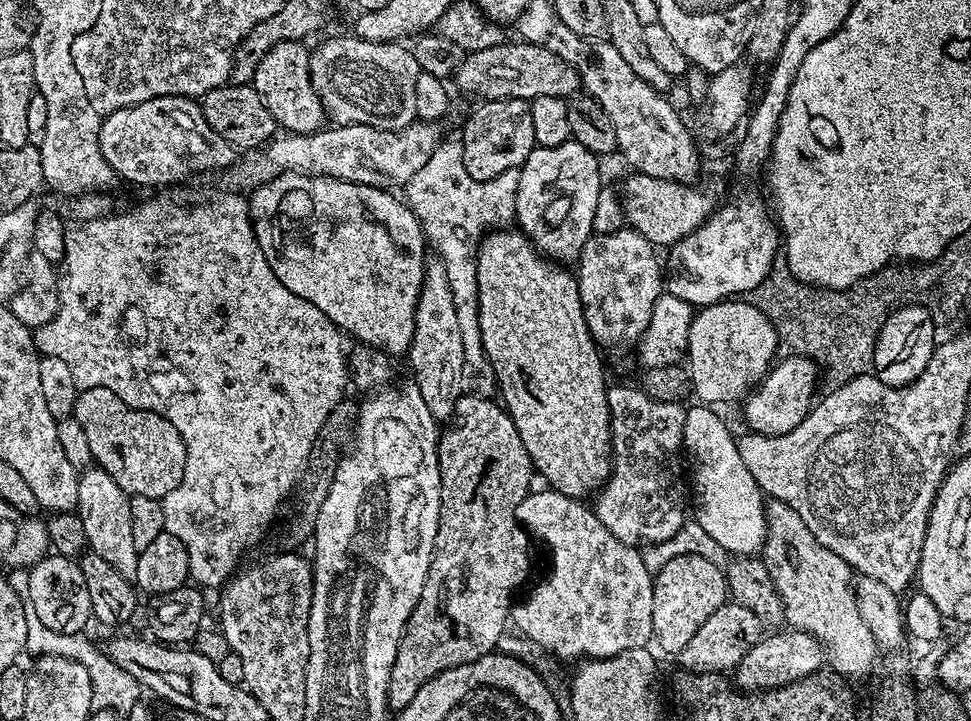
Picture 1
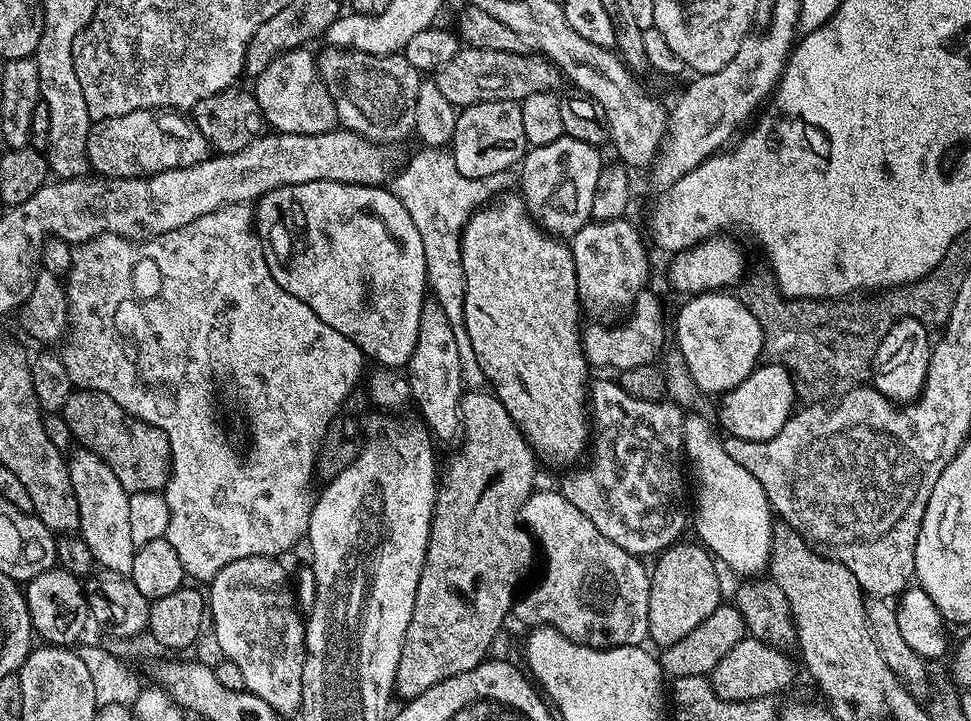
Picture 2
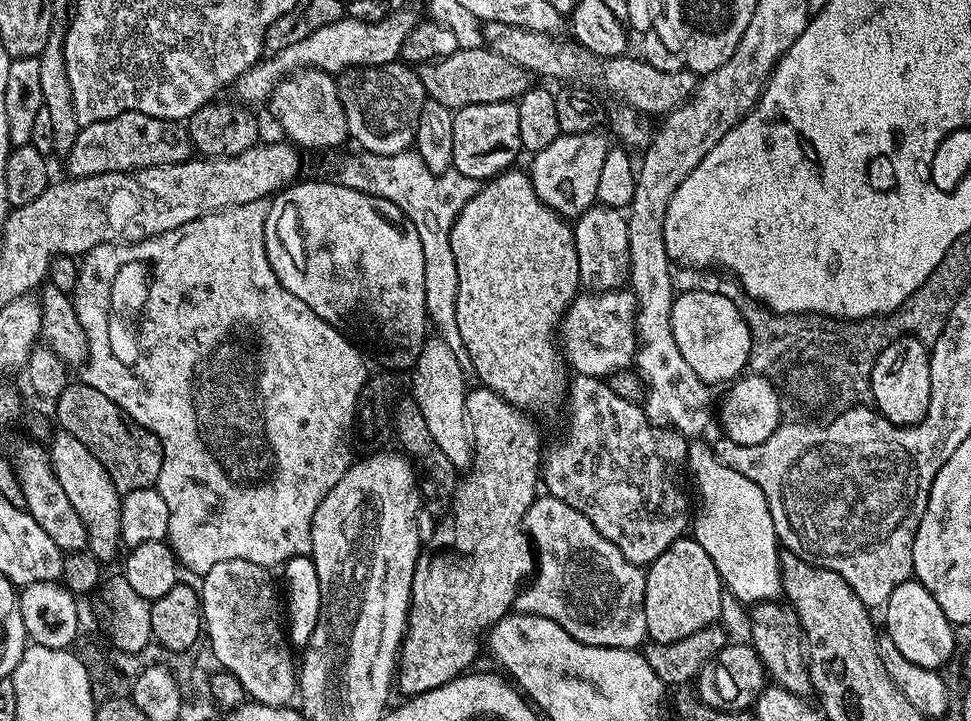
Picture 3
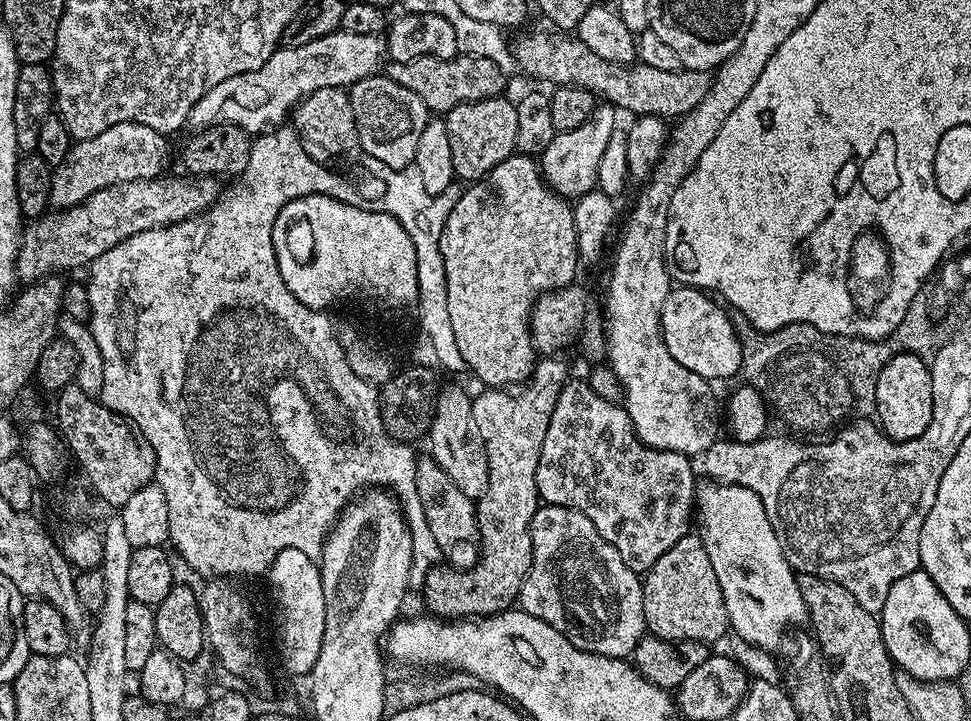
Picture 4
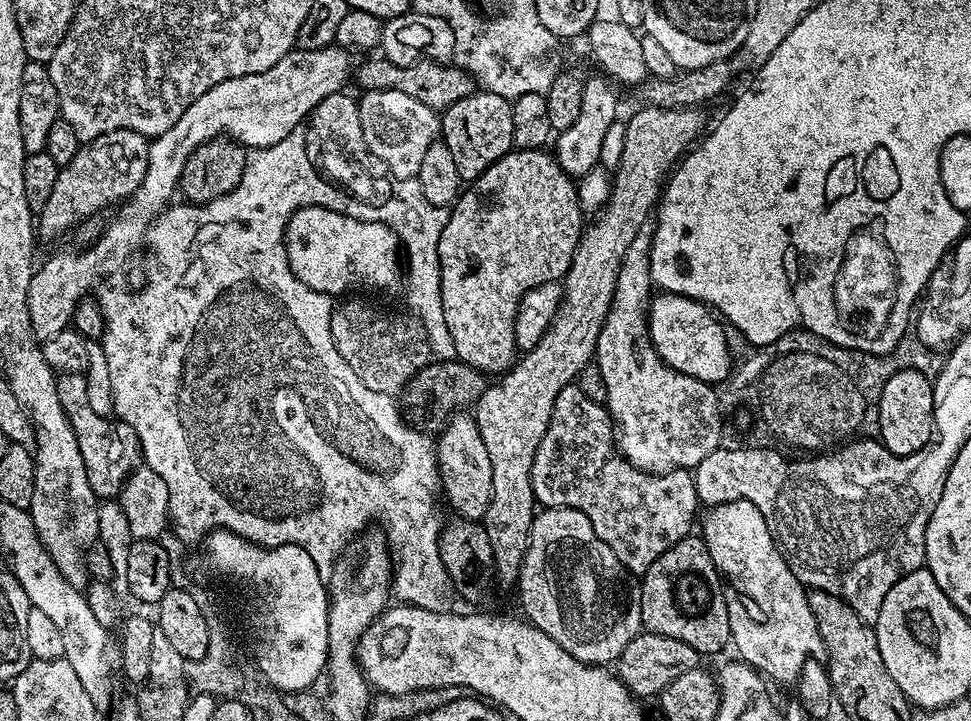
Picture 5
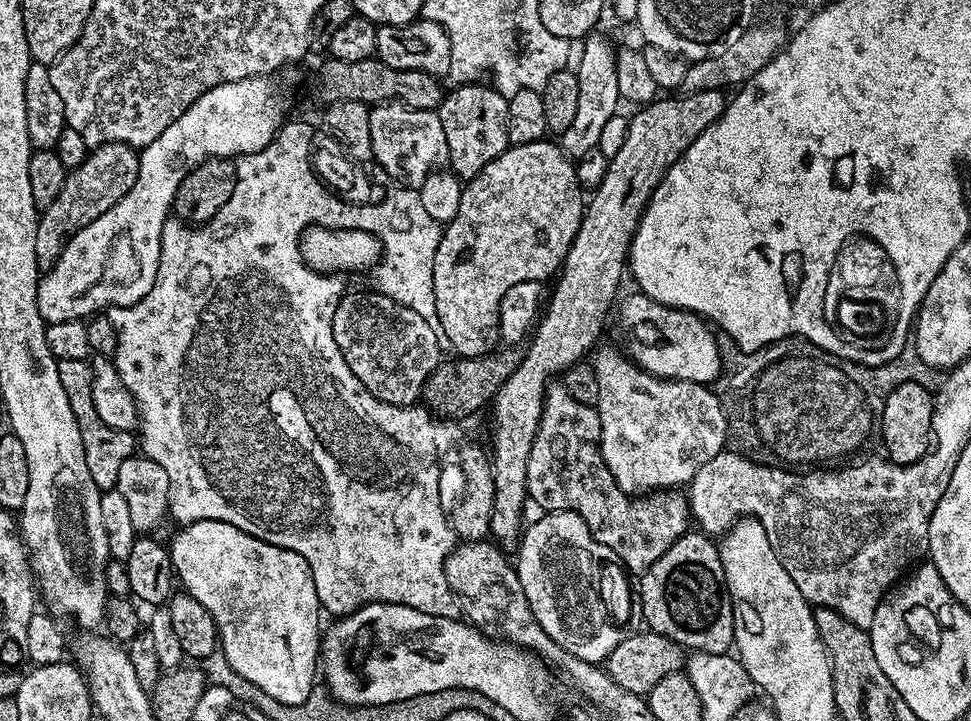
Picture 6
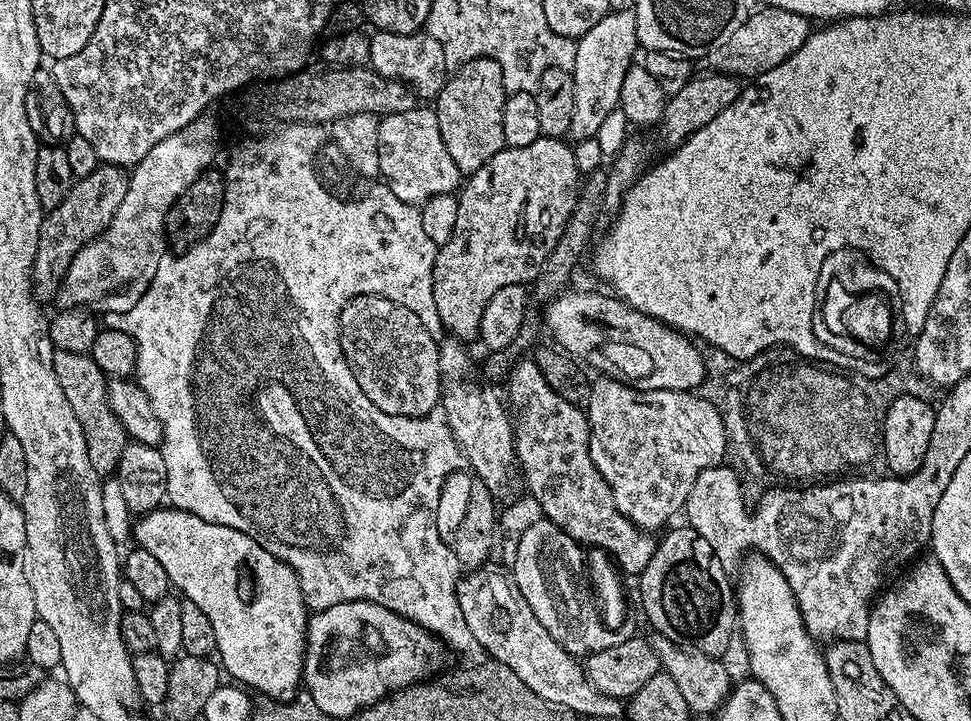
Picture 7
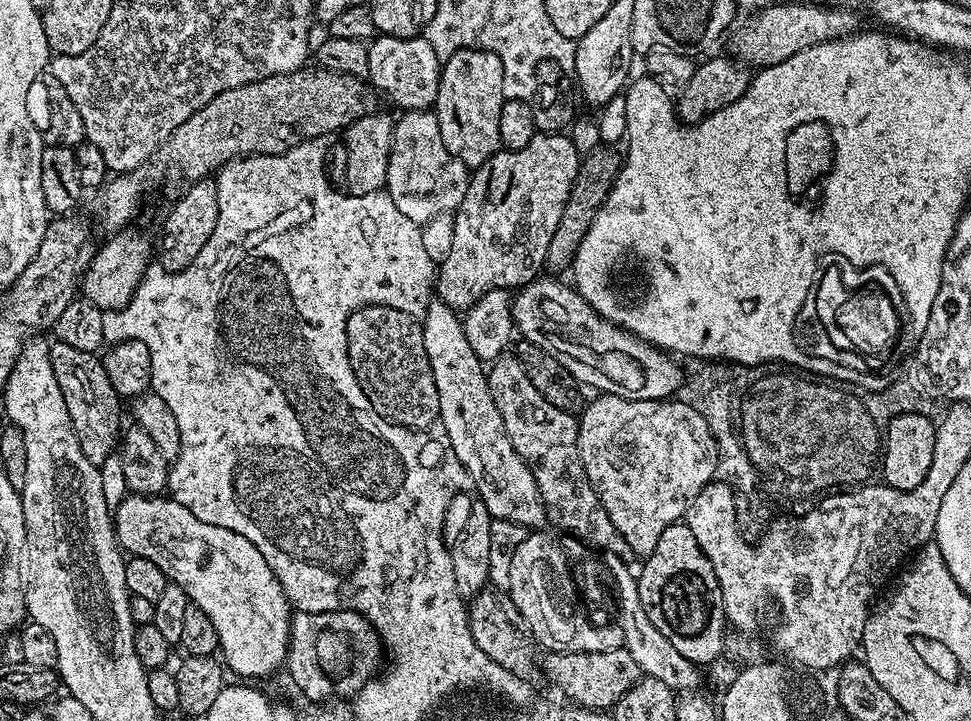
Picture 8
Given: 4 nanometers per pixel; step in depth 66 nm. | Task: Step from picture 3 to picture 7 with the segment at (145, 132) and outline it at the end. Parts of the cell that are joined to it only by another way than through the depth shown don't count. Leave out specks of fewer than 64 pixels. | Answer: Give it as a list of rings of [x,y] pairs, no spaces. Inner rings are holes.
[[[101,163],[94,174],[86,174],[86,178],[76,180],[70,194],[66,194],[58,206],[45,211],[32,267],[32,291],[37,300],[47,302],[51,296],[53,299],[59,293],[74,254],[78,254],[83,244],[96,239],[112,221],[122,198],[126,198],[127,189],[128,176],[125,169],[115,164]]]

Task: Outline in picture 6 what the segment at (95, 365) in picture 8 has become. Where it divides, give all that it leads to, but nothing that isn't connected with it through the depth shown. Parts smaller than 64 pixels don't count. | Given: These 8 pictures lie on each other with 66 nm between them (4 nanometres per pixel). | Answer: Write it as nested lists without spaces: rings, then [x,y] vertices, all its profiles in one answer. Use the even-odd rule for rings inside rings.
[[[57,360],[56,365],[62,390],[66,390],[70,410],[74,410],[74,418],[78,418],[78,430],[82,430],[82,446],[86,450],[86,467],[90,469],[90,478],[94,478],[94,486],[102,490],[115,489],[122,462],[126,462],[126,458],[137,451],[137,437],[120,428],[106,426],[106,422],[98,418],[98,410],[94,410],[92,397],[92,366],[88,360]]]

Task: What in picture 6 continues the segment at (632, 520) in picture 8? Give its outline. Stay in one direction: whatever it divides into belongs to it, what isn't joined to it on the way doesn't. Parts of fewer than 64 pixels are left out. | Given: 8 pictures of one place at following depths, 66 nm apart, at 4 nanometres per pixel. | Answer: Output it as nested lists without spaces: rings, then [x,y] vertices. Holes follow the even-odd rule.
[[[597,347],[594,352],[595,356],[596,360],[593,359],[591,365],[598,378],[598,402],[594,407],[600,419],[600,457],[606,462],[610,474],[614,474],[616,484],[624,492],[629,494],[652,494],[657,490],[676,490],[681,486],[687,486],[691,484],[694,474],[698,474],[698,470],[702,470],[702,466],[706,466],[706,462],[710,462],[710,458],[714,458],[718,453],[725,451],[726,441],[730,436],[728,420],[724,416],[718,398],[709,385],[695,384],[690,381],[663,380],[660,376],[651,376],[646,369],[636,363],[631,355],[625,354],[623,356],[616,348]]]

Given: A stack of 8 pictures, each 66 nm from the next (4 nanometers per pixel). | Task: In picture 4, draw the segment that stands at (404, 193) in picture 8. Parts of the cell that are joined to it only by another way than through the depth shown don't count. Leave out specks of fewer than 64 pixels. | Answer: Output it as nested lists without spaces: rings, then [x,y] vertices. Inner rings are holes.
[[[386,74],[362,78],[348,92],[350,106],[354,106],[354,122],[358,126],[359,151],[373,156],[377,165],[407,169],[413,163],[418,140],[425,129],[430,113],[428,107],[414,94]]]

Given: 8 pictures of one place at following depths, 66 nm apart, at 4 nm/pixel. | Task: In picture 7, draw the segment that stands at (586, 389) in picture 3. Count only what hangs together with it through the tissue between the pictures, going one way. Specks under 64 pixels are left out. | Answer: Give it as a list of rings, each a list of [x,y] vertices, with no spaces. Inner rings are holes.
[[[523,358],[517,361],[506,377],[507,384],[506,400],[514,413],[516,462],[522,473],[523,483],[525,480],[529,490],[532,491],[531,499],[541,507],[543,515],[547,519],[562,531],[570,533],[573,538],[580,541],[581,545],[601,548],[613,557],[619,571],[625,577],[639,577],[640,573],[646,570],[646,566],[650,566],[650,558],[654,558],[658,540],[655,535],[639,528],[637,524],[631,524],[620,513],[612,497],[612,487],[598,474],[598,470],[590,458],[590,430],[588,429],[587,411],[579,404],[571,404],[560,398],[538,370],[535,359]]]

